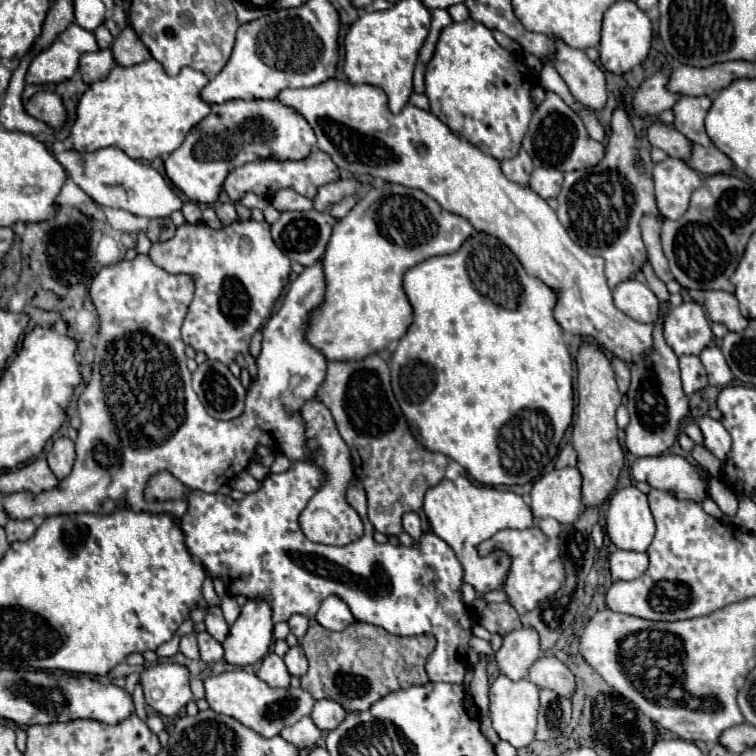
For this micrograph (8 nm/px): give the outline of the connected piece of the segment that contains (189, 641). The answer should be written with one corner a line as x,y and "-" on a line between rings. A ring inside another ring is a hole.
194,634
182,636
182,640
180,640
180,652
182,652
186,658
200,658
200,654
198,654
198,644
196,644
196,636
194,636

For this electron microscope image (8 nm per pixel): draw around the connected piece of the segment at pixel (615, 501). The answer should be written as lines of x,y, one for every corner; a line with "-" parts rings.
636,486
618,490
606,510
606,534
622,550
646,552
654,538
654,518
646,494

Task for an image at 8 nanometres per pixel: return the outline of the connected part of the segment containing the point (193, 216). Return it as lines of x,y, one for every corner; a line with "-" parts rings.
186,202
182,208
182,214
186,216
188,224
200,224
202,222
202,210
196,202

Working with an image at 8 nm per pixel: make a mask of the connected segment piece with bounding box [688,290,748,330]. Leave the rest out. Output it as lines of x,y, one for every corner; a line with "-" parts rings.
688,290
688,294
704,304
712,322
720,322
728,330
744,330
744,326
748,326
748,318
740,314
734,294
720,290

